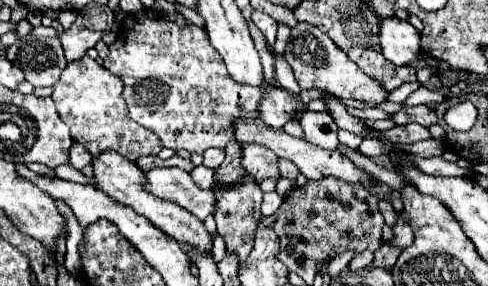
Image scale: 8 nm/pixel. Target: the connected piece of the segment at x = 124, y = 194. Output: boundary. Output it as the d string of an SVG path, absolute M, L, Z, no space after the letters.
M105 151L99 157L93 157L93 167L95 167L95 181L97 181L97 189L105 191L109 197L117 199L117 203L125 203L127 207L133 207L133 211L137 211L137 215L143 215L149 223L153 223L161 233L165 233L167 237L175 239L183 253L187 253L187 257L191 259L193 253L201 253L201 255L211 255L213 249L213 239L211 233L205 229L205 223L199 221L195 215L191 215L187 209L183 209L181 205L155 197L153 193L149 193L145 189L145 173L129 159L113 153L113 151Z

